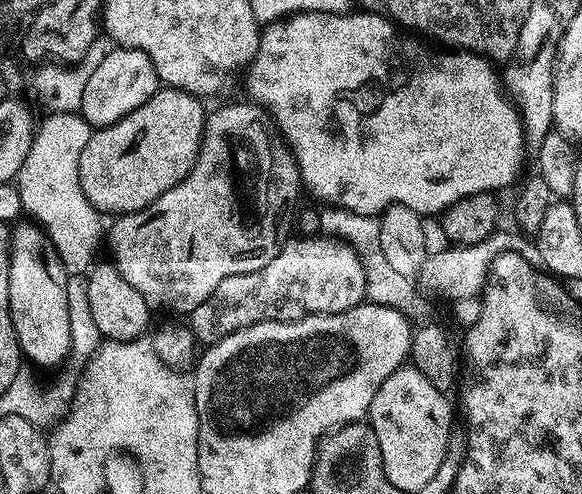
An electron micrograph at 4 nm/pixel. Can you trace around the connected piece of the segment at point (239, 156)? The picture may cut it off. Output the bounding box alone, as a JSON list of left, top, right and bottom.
[109,102,302,317]

